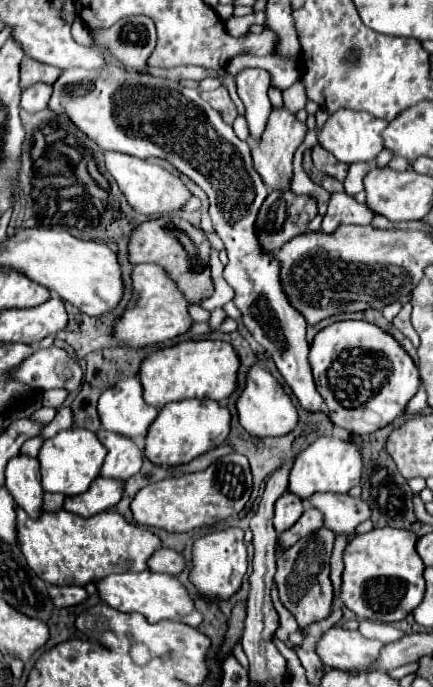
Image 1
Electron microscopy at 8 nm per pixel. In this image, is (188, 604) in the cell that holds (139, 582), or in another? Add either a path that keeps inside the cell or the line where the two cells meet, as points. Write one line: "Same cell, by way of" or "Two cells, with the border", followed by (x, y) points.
Same cell, by way of (172, 595)

